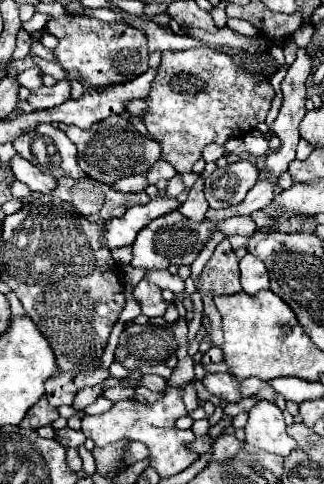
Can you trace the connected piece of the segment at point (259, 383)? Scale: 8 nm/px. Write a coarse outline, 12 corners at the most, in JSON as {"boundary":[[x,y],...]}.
{"boundary":[[248,377],[240,381],[240,393],[252,397],[266,381]]}

